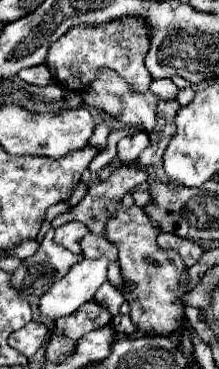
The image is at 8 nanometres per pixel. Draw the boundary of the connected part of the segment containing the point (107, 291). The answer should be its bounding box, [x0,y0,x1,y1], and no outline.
[93,281,125,317]

